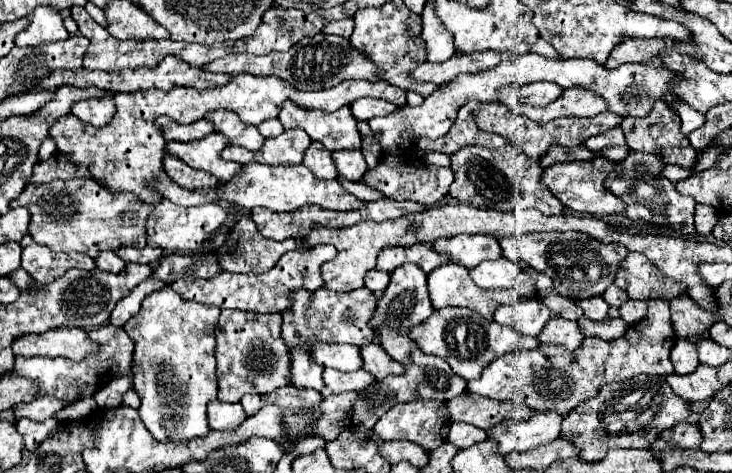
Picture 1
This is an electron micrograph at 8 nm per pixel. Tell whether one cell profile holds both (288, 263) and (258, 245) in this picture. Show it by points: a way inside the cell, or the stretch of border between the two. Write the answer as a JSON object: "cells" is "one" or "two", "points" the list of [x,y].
{"cells":"two","points":[[220,271],[256,275],[268,272],[273,269],[273,266],[277,265],[279,258],[283,254],[295,250],[299,242]]}

